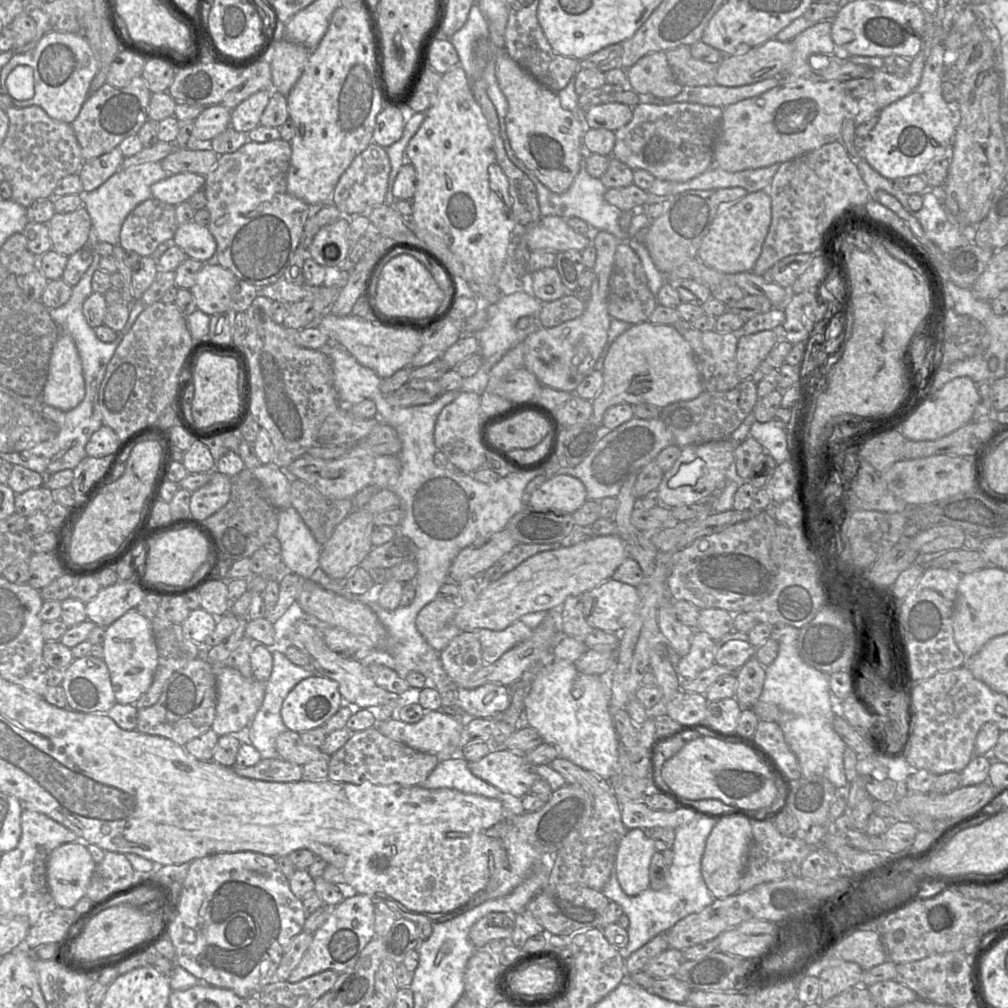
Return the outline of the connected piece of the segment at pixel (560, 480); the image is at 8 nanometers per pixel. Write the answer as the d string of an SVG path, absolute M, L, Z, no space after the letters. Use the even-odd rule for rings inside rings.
M555 475L527 497L527 505L535 510L560 510L573 514L587 500L581 480L572 475Z

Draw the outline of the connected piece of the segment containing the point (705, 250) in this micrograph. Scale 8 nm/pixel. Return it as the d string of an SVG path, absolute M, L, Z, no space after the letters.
M766 190L748 193L742 199L719 210L698 249L698 258L706 266L722 273L751 271L760 256L771 223L771 198Z

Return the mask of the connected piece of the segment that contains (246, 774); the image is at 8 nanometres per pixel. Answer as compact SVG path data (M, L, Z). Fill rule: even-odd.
M281 758L261 759L255 766L231 768L240 777L266 782L298 782L303 779L302 766Z

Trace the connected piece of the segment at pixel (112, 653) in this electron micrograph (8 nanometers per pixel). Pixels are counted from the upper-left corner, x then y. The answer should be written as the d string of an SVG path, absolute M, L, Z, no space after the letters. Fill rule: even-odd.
M136 608L128 610L105 628L102 647L116 703L135 705L150 688L158 666L158 650L149 620Z

